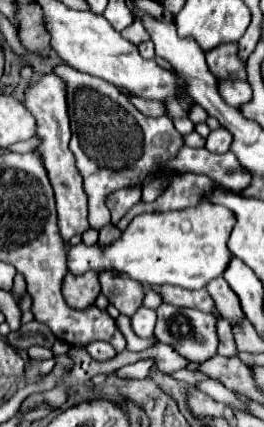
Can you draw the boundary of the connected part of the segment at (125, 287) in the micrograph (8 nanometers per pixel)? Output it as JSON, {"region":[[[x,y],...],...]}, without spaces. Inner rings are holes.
{"region":[[[105,270],[99,274],[101,280],[101,292],[109,298],[113,306],[121,314],[133,316],[137,308],[141,306],[141,300],[145,296],[145,286],[135,282],[133,278],[127,278],[127,274],[115,274],[115,270]]]}

